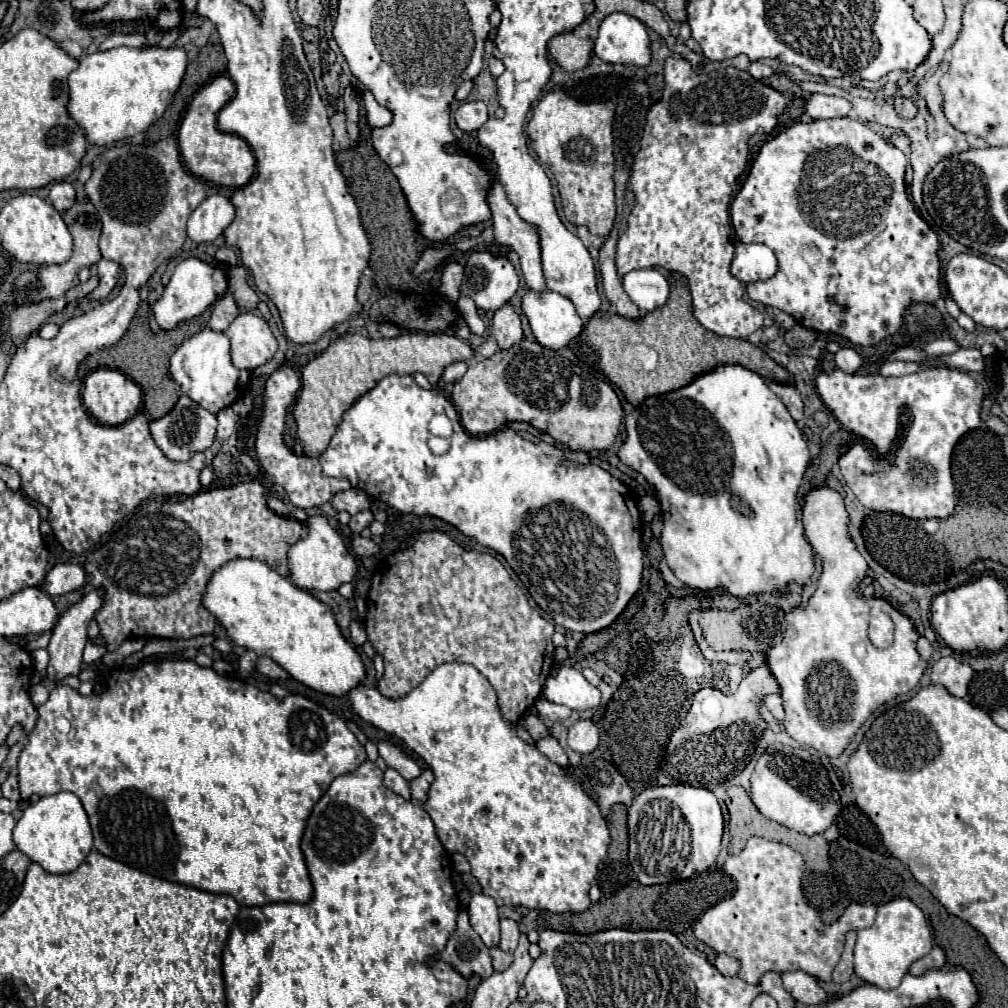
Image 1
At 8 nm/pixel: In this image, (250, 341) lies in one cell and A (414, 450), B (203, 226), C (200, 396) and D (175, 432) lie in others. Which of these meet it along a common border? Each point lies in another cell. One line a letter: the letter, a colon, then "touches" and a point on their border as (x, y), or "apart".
A: apart
B: apart
C: touches (230, 356)
D: apart

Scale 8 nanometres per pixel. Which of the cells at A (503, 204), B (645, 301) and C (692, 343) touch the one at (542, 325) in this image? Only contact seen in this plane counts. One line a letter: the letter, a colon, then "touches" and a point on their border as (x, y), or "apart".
A: touches (536, 290)
B: apart
C: touches (577, 335)

